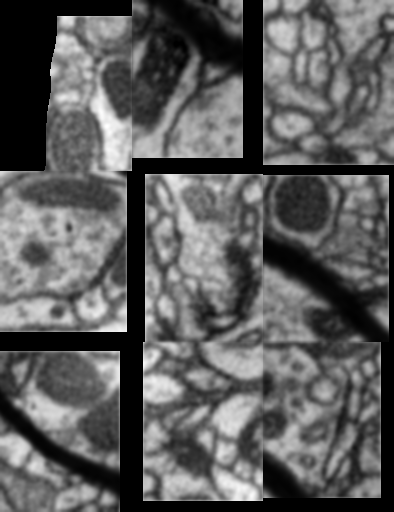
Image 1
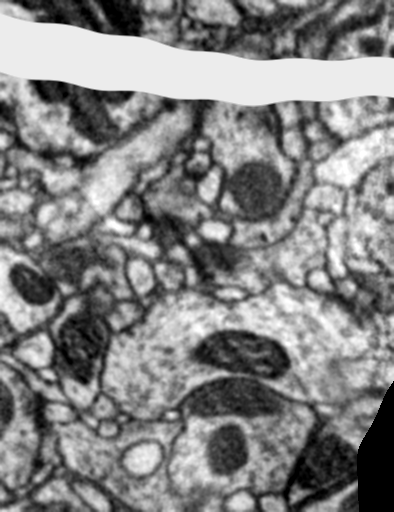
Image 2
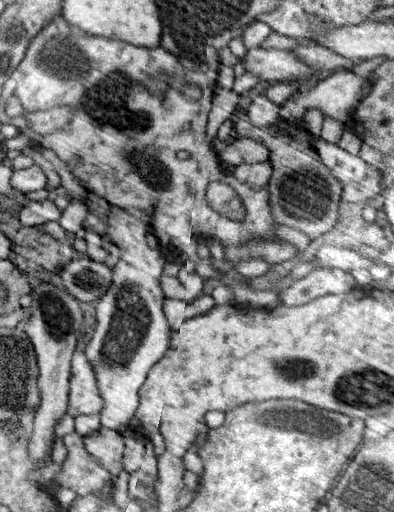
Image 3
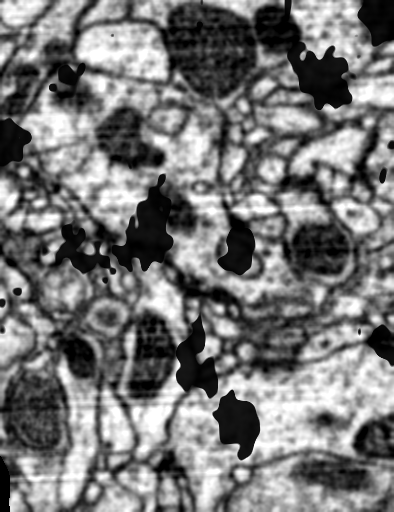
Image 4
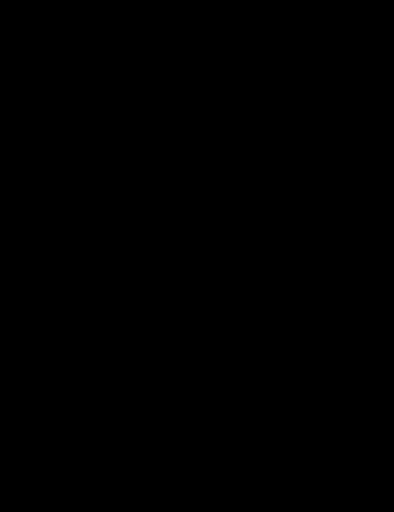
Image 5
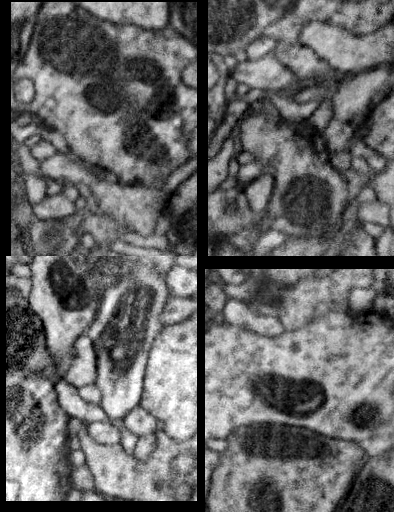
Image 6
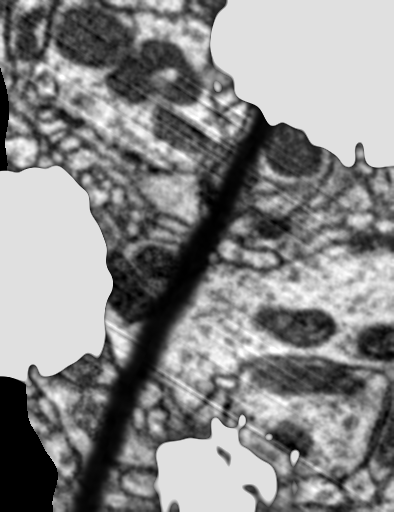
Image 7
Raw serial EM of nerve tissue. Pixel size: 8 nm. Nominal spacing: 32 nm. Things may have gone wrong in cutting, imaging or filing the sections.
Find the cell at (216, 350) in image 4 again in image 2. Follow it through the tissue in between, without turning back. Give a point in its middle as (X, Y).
(140, 273)

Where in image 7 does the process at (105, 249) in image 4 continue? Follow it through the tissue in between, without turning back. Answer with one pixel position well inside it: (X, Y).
(119, 196)

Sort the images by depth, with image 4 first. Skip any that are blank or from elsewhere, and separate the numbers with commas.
4, 3, 1, 7, 6, 2

